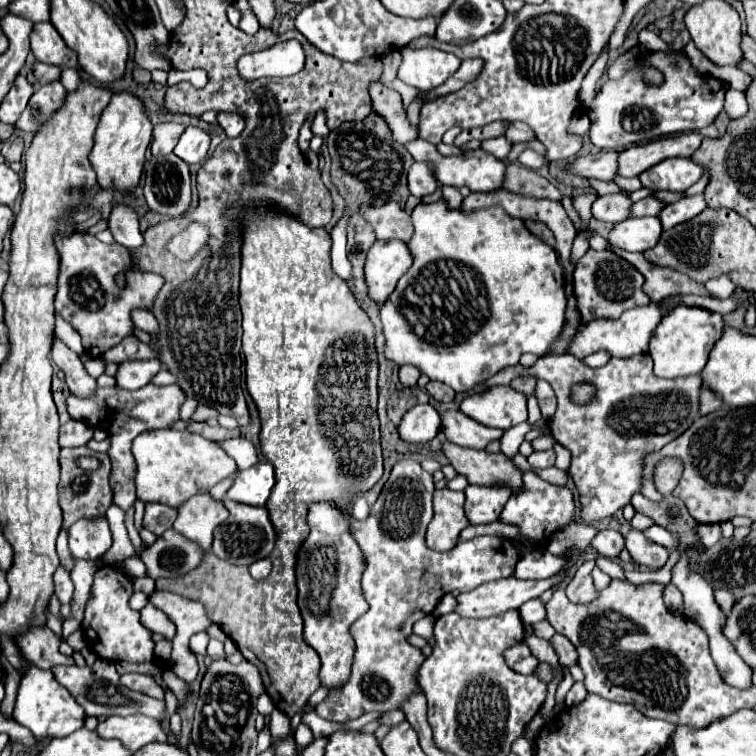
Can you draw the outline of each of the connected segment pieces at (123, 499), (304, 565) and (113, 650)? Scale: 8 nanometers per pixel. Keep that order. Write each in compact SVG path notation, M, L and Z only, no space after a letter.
M177 383L167 385L167 387L147 385L137 391L125 391L121 387L107 387L107 389L99 387L97 397L93 397L93 401L85 401L85 399L79 399L73 395L67 397L67 411L73 419L83 421L93 427L107 429L109 439L111 439L111 447L109 447L107 455L111 457L111 463L113 463L113 471L111 471L111 487L115 489L113 503L117 507L121 507L125 513L133 507L133 503L137 499L135 485L133 485L135 459L131 453L131 441L143 431L167 429L169 423L179 419L177 413L179 413L179 407L185 399L187 399L187 395L183 393L181 387L177 387Z
M317 503L309 507L311 533L297 555L299 609L305 621L305 643L321 657L321 685L339 689L351 673L355 641L349 627L367 613L367 601L361 593L361 575L365 569L363 553L349 533L349 517L333 505Z
M99 569L93 581L93 601L87 603L85 609L85 637L89 645L95 647L95 653L101 659L109 661L153 661L153 631L143 627L139 621L139 611L129 607L129 599L133 595L131 579L117 573L115 569Z

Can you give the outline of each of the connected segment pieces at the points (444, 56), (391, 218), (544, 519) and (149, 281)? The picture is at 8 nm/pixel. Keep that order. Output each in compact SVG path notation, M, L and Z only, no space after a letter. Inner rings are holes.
M401 49L403 61L399 67L399 79L415 89L429 91L439 87L447 77L455 73L461 61L453 53L445 53L439 49Z
M391 201L381 207L365 207L361 213L373 225L377 239L381 239L381 241L399 239L403 243L411 241L411 237L413 237L411 217L397 203Z
M523 473L523 483L525 483L525 489L517 495L511 495L505 509L501 511L501 521L517 525L521 529L521 535L525 535L537 543L543 543L555 531L559 531L573 519L573 515L575 515L573 495L567 487L547 483L541 477L537 477L535 473Z
M73 233L69 237L57 237L55 243L61 255L55 313L75 327L75 331L83 339L85 351L91 357L101 357L105 351L121 343L123 337L133 335L131 311L151 311L157 293L165 281L157 273L145 273L137 269L133 263L133 255L127 247L119 243L105 245L91 233ZM117 273L125 273L127 277L127 285L123 289L115 285Z

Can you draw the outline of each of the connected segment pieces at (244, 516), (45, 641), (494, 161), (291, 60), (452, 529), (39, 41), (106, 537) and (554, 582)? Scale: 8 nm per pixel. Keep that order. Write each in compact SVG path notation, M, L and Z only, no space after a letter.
M227 497L223 499L223 503L229 509L229 517L215 529L215 541L213 541L211 551L219 559L225 559L233 565L251 565L263 557L269 557L275 545L275 531L269 521L267 509L245 505L245 503L235 503L235 501L229 501Z
M47 627L31 629L29 633L23 633L21 641L17 643L25 659L29 659L39 669L51 669L57 665L75 665L73 657L65 657L59 653L57 645L61 641Z
M417 139L417 141L409 141L405 145L405 149L413 155L415 161L429 161L437 173L437 179L441 185L451 185L451 187L469 187L473 193L491 193L491 191L497 191L503 187L505 183L505 171L507 171L507 165L505 161L481 151L481 149L475 149L475 151L469 151L465 155L459 155L459 157L443 157L437 153L435 145L429 143L429 141L423 141L423 139Z
M297 39L275 43L273 47L243 55L237 61L237 71L243 81L255 81L261 77L289 77L299 73L305 65L305 53Z
M437 489L433 497L435 515L427 527L427 547L433 551L449 551L457 545L459 533L469 525L465 515L465 493Z
M35 23L31 33L31 51L41 63L77 69L77 55L69 51L57 29L51 23Z
M105 517L91 519L91 521L81 519L69 529L69 549L79 559L99 559L109 551L111 543L113 543L113 539L111 539L111 531L109 531L109 525L107 525Z
M569 547L561 557L565 557L565 567L555 573L553 577L545 579L545 581L521 581L521 579L515 579L515 577L507 577L507 579L499 579L499 581L491 581L491 583L483 583L479 585L477 589L473 591L467 591L467 593L459 593L457 601L459 601L459 607L455 611L463 613L465 617L473 617L473 619L481 619L481 617L491 617L491 615L497 615L497 613L503 613L507 609L519 609L525 601L529 599L535 599L535 597L541 597L543 591L547 589L555 589L559 583L565 581L567 577L567 571L577 563L579 555L583 551L577 549L577 547Z

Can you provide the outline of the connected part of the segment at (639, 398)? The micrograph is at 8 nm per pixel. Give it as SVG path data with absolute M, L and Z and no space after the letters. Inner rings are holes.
M545 355L539 357L535 365L523 367L523 365L513 365L505 367L493 377L485 381L485 387L493 385L509 385L517 377L537 377L547 381L555 395L557 395L557 411L549 421L551 435L555 437L557 443L567 447L571 451L571 477L577 485L579 499L581 499L581 521L585 525L593 521L601 521L605 517L611 517L615 511L623 509L633 493L641 491L641 459L645 453L659 451L665 443L677 439L685 429L691 427L697 411L699 411L699 391L701 391L701 377L699 375L689 375L689 377L677 377L677 379L659 379L653 375L653 361L651 357L645 355L633 355L633 357L613 357L605 367L591 369L583 361L575 359L573 355ZM577 381L589 381L597 387L597 397L589 405L573 405L569 401L569 391L571 385Z

